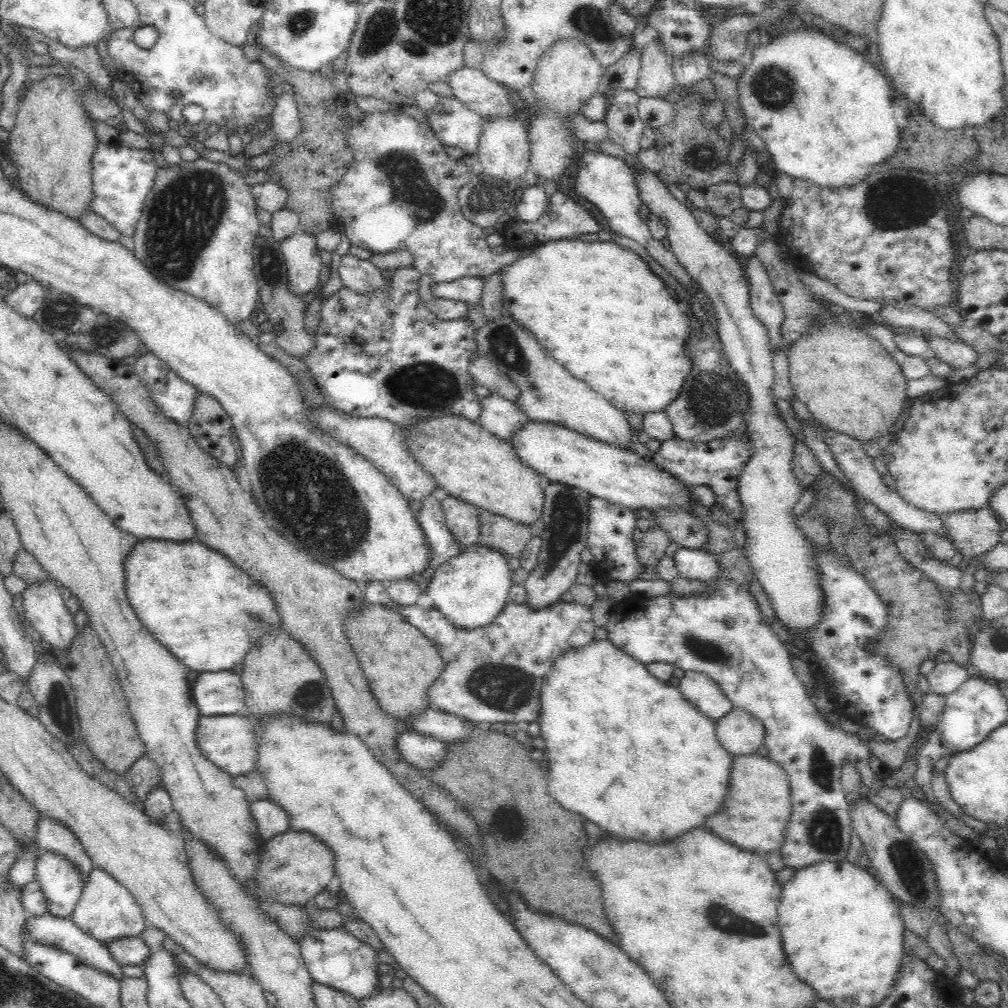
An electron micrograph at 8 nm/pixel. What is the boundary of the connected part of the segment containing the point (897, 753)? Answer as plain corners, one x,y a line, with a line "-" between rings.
874,525
867,529
860,529
857,533
848,533
844,543
848,556
852,558
854,569
866,578
870,586
878,593
880,600
887,606
888,620
885,631
877,638
875,650
879,654
886,654
886,658
894,667
902,673
905,687
908,689
916,710
908,734
893,742
880,743
873,738
864,741
866,747
888,764
893,770
902,762
906,762
910,744
916,740
918,732
922,730
918,721
917,707
922,702
923,694
916,687
916,676
920,672
920,664
927,658
938,654
940,651
950,652
952,660
958,665
966,665
969,662
971,645
968,643
968,629
974,624
976,614
979,614
977,622
982,620
983,612
980,610
981,596
972,590
970,594
958,590
951,596
949,607
946,607
940,599
938,585
926,577
920,569
910,565
898,555
896,543
890,539
886,531
880,531

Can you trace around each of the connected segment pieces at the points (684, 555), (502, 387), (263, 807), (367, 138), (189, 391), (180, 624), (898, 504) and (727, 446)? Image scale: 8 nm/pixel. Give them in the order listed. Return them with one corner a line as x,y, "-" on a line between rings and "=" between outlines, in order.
682,546
672,557
675,560
680,577
708,583
720,580
721,574
716,554
=
482,352
478,358
470,364
470,375
477,385
483,385
494,393
512,403
517,404
520,396
520,389
504,372
501,372
496,364
490,363
=
265,799
249,802
249,804
260,833
259,836
263,841
268,841
291,829
288,813
278,803
=
401,110
384,111
383,113
365,114
365,118
360,121
352,121
352,124
345,130
345,137
349,147
353,150
354,160
350,165
348,172
340,179
340,183
336,184
331,190
332,194
332,206
333,213
342,220
342,226
344,226
345,233
349,238
349,241
353,246
360,246
368,249
371,253
387,253
395,250
409,250
415,258
415,268
421,274
419,282
419,294
422,298
422,302
436,318
440,320
457,320
467,316
469,312
468,306
461,301
448,300
444,298
438,298
434,296
432,287
441,282
452,282
458,280
458,278
464,278
465,276
484,277
492,272
496,272
498,268
512,264
516,258
524,254
526,249
512,248
508,250
507,255
497,256
492,252
491,248
486,243
486,232
482,227
474,225
472,221
468,221
466,217
460,211
460,205
458,205
458,194
460,189
470,182
473,174
470,173
466,164
462,163
462,159
452,159
440,143
439,138
434,134
434,131
422,123
418,122
415,118
406,115
=
151,352
140,356
133,370
148,389
158,410
180,426
187,427
199,394
197,388
167,369
165,363
=
143,539
130,544
124,559
125,593
140,622
188,670
218,672
242,664
258,639
281,626
276,603
265,586
238,568
224,553
196,540
=
792,396
788,400
788,404
792,409
794,418
800,424
808,424
816,430
819,438
828,446
828,451
830,451
830,456
834,459
836,467
844,473
844,477
848,479
848,484
860,498
872,501
878,507
878,510
888,515
890,520
902,529
910,530
916,534
931,532
944,537
944,539
953,544
953,540
951,540
951,536
949,536
948,531
945,529
944,521
940,515
916,508
909,502
906,502
898,491
892,490
884,484
881,475
876,471
874,465
872,465
873,458
868,456
861,442
850,438
846,434
840,434
836,431
831,432
830,430
826,431
825,426
817,424
818,420
813,417
808,407
796,396
=
747,434
729,435
726,438
720,438
720,440
704,442
704,444
695,444
675,437
662,443
660,449
654,452
652,459
662,468
671,471
676,478
688,486
707,484
714,490
715,500
720,503
720,506
732,518
738,519
742,516
742,503
740,503
736,486
738,486
738,476
744,468
744,462
750,456
750,449

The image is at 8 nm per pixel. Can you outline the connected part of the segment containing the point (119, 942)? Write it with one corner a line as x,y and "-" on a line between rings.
141,935
112,938
102,944
119,965
142,965
150,954
150,948
146,946

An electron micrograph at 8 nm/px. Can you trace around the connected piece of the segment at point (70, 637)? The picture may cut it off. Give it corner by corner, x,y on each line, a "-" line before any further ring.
54,582
28,585
22,593
25,616
31,620
42,642
58,652
69,651
77,635
74,614
63,601
58,584

